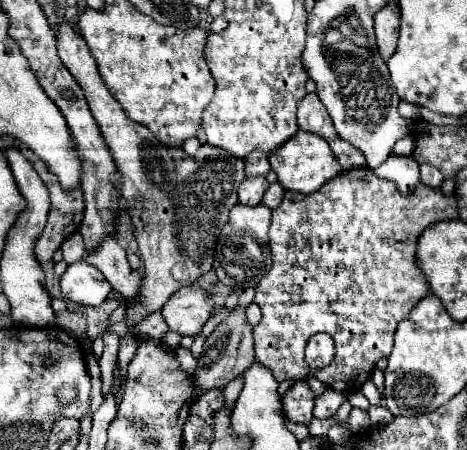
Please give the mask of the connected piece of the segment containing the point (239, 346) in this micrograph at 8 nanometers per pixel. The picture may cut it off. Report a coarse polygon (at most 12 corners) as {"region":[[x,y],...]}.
{"region":[[246,306],[236,310],[206,338],[192,382],[198,396],[224,388],[254,362]]}

